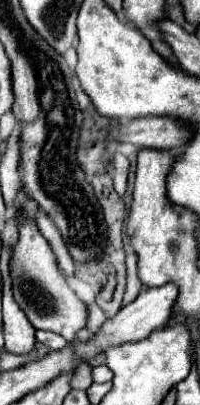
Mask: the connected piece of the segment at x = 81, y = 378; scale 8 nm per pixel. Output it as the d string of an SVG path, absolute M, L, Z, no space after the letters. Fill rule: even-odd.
M83 365L83 369L79 369L79 373L73 375L73 379L71 379L71 389L89 389L91 383L93 383L91 365Z

